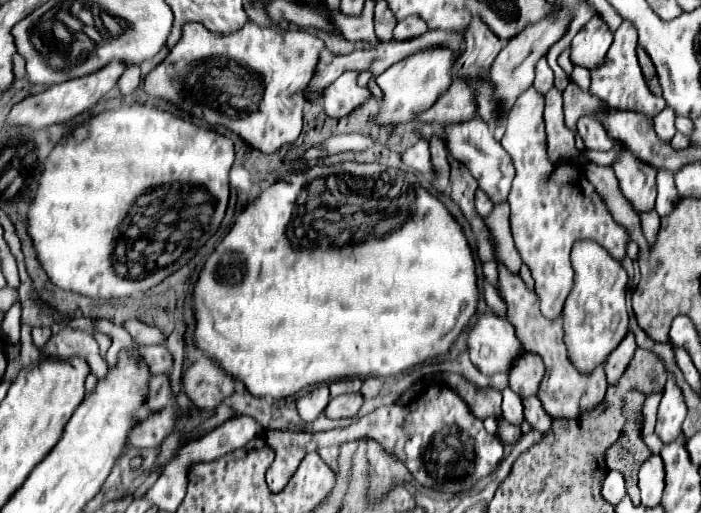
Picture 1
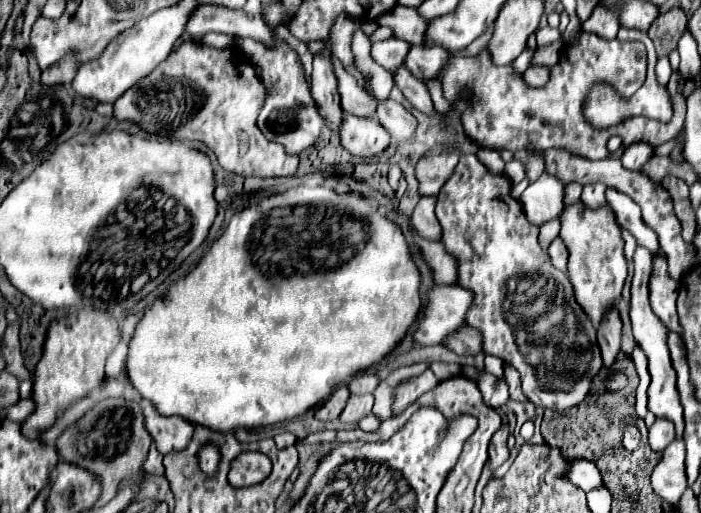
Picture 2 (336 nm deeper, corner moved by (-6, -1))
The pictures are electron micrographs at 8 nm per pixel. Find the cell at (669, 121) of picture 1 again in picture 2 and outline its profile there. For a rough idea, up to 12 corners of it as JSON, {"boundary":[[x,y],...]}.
{"boundary":[[629,144],[621,162],[641,170],[655,156],[651,144]]}

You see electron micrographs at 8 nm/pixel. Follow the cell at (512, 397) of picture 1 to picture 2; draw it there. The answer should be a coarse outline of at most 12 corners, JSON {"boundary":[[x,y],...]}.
{"boundary":[[485,356],[485,370],[503,378],[503,360]]}

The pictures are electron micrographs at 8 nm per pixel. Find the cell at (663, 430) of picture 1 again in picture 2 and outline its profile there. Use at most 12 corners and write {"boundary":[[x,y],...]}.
{"boundary":[[657,418],[649,428],[649,446],[663,452],[675,440],[673,424]]}

